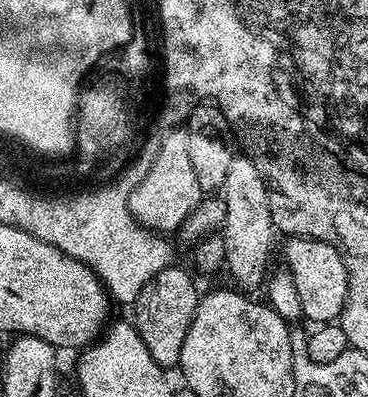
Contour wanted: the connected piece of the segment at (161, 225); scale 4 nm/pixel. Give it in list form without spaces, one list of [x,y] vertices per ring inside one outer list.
[[[172,128],[167,133],[159,141],[160,151],[150,172],[146,172],[142,184],[138,184],[138,188],[134,188],[134,192],[128,197],[128,207],[136,221],[145,230],[155,230],[164,236],[171,235],[171,230],[172,233],[179,231],[183,222],[202,201],[202,191],[194,176],[193,165],[190,164],[187,129]]]

